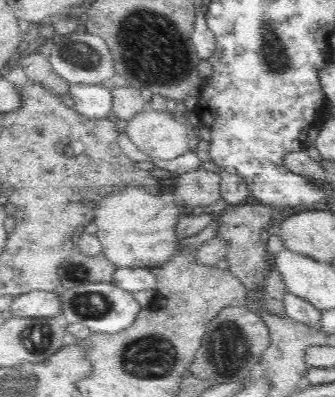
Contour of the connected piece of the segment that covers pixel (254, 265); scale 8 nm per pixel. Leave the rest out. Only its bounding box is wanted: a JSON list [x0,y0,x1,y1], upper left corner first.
[216,203,275,302]

